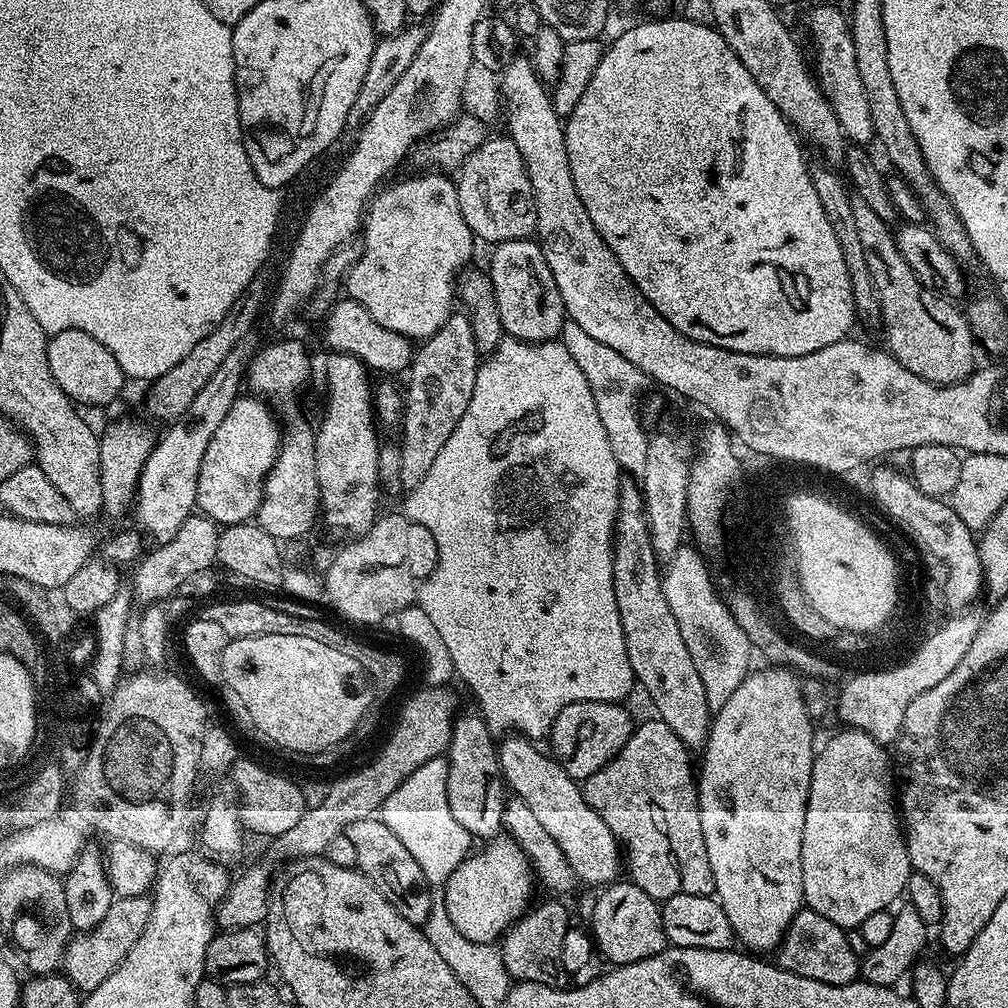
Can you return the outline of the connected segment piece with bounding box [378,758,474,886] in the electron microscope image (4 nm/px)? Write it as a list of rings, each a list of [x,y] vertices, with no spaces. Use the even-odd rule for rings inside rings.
[[[444,758],[430,760],[418,766],[412,774],[403,780],[386,802],[381,806],[378,818],[398,836],[399,841],[410,850],[421,866],[429,885],[442,886],[458,870],[461,862],[470,855],[474,838],[450,814],[446,778],[448,761]],[[469,847],[469,848],[468,848]]]

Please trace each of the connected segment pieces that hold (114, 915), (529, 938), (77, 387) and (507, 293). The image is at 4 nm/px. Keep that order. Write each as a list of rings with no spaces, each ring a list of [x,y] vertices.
[[[121,896],[113,899],[106,918],[98,926],[94,926],[88,932],[81,932],[73,935],[68,941],[68,948],[64,952],[62,965],[63,975],[67,976],[81,993],[87,994],[98,990],[114,970],[134,950],[134,942],[142,938],[146,930],[146,922],[150,922],[152,901],[148,896]]]
[[[544,900],[529,907],[516,923],[509,926],[499,941],[502,961],[505,962],[513,981],[545,984],[551,988],[563,988],[570,976],[564,973],[564,943],[568,940],[568,908],[556,900]]]
[[[62,330],[48,338],[48,361],[50,374],[54,374],[54,382],[77,405],[108,404],[126,385],[126,377],[122,366],[118,366],[118,358],[94,338],[94,334],[86,334],[86,330]]]
[[[535,239],[511,240],[491,249],[492,261],[486,265],[488,277],[494,286],[496,312],[502,318],[505,333],[511,339],[541,344],[557,339],[566,319],[562,294],[550,274],[550,266]]]

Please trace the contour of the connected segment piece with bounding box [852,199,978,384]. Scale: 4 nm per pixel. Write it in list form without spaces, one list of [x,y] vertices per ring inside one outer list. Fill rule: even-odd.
[[[853,199],[854,222],[858,225],[858,239],[862,241],[862,250],[866,250],[866,266],[870,270],[870,278],[874,282],[874,290],[880,299],[880,319],[884,336],[888,339],[887,351],[892,353],[892,357],[910,374],[918,374],[918,378],[926,378],[926,382],[935,384],[957,384],[964,380],[971,372],[975,372],[978,367],[976,352],[978,345],[975,336],[972,335],[972,328],[968,325],[967,315],[955,308],[953,301],[949,297],[939,293],[935,288],[928,288],[910,270],[906,264],[906,258],[902,256],[902,250],[898,250],[896,237],[893,229],[866,202]]]

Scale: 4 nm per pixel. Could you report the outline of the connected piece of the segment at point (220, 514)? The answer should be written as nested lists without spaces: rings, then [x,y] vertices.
[[[251,394],[241,395],[219,423],[203,455],[195,507],[220,526],[251,521],[260,509],[268,472],[276,464],[281,435],[271,407]]]

